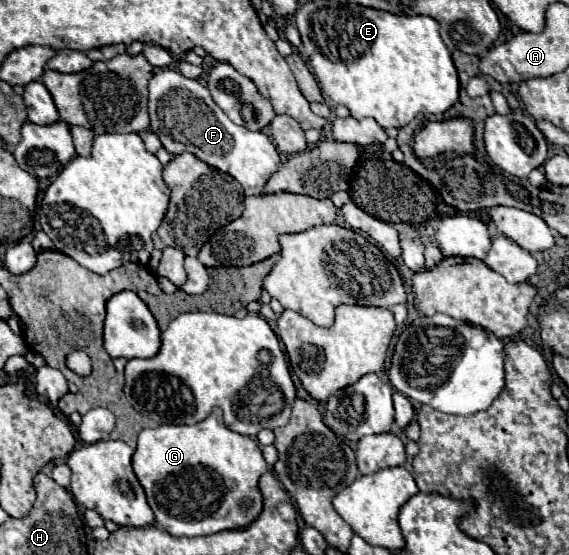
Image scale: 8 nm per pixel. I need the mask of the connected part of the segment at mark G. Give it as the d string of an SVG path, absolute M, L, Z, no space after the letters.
M219 407L195 425L143 429L133 455L133 471L147 493L157 525L173 537L203 537L251 525L263 511L259 477L267 469L257 441L227 429Z

